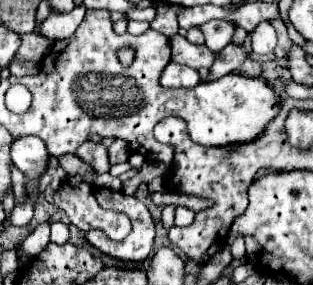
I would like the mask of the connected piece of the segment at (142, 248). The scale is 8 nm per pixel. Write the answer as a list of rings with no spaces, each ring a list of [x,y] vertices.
[[[94,189],[94,195],[96,195],[98,203],[104,205],[104,209],[114,209],[114,211],[126,213],[132,221],[132,231],[124,241],[118,241],[118,243],[108,241],[108,237],[104,237],[104,233],[100,233],[100,231],[90,231],[86,235],[86,239],[110,257],[116,257],[122,261],[144,261],[148,257],[148,253],[152,251],[152,243],[154,243],[154,235],[156,235],[152,215],[146,209],[146,205],[130,195],[110,193],[106,189]]]

